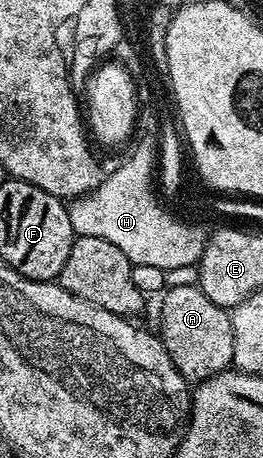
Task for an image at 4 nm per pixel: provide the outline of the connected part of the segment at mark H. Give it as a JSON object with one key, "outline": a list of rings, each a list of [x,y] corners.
{"outline":[[[147,141],[141,142],[125,163],[113,172],[110,170],[91,193],[76,197],[70,202],[70,222],[76,236],[106,239],[114,246],[121,247],[121,251],[134,265],[161,267],[164,272],[176,267],[196,266],[204,253],[204,247],[207,246],[208,230],[205,231],[201,227],[202,224],[175,216],[160,202],[155,190],[156,169],[156,146]]]}

